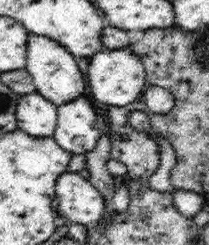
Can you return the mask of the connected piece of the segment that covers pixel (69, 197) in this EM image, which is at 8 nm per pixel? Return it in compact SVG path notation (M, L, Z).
M69 171L61 174L55 182L55 198L58 200L58 213L67 219L68 223L84 224L91 226L99 222L99 218L105 213L105 199L99 193L96 186L91 184L79 173Z

